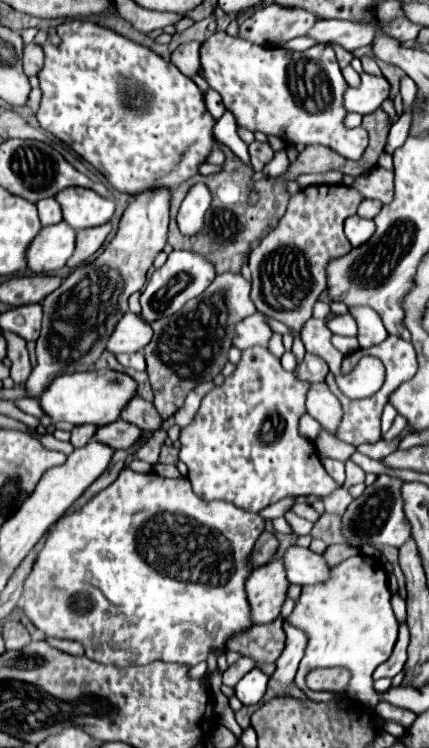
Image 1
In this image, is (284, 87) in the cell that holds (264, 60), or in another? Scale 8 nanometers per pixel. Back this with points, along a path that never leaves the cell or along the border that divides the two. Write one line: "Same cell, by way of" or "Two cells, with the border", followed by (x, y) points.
Same cell, by way of (274, 75)

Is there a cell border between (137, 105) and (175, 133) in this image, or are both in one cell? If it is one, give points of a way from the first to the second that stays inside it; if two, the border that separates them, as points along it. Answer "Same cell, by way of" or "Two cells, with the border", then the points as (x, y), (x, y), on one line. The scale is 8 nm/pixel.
Same cell, by way of (162, 127)

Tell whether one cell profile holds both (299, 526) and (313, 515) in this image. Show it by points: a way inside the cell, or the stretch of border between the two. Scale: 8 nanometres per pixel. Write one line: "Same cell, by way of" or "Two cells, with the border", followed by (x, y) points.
Two cells, with the border (291, 511), (295, 512), (295, 514), (298, 514), (299, 516), (302, 516), (303, 518), (306, 518), (307, 520), (310, 520), (313, 523)

